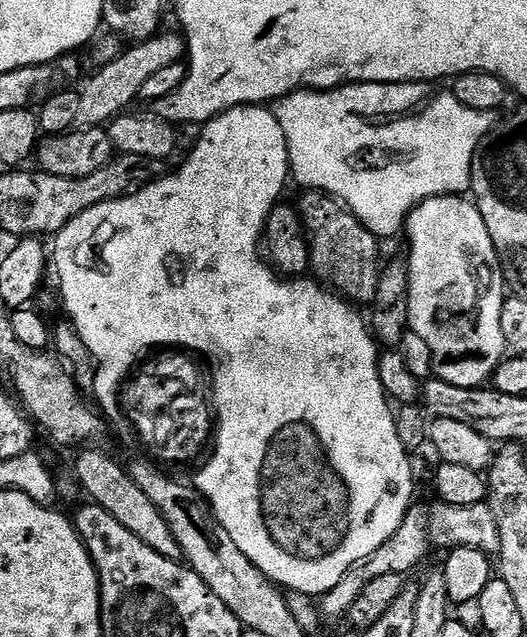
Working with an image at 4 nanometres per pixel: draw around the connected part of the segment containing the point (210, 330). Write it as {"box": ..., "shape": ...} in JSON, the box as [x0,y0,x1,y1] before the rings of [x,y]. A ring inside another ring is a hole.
{"box":[52,105,414,599],"shape":[[[241,105],[214,117],[202,125],[202,134],[196,147],[185,154],[186,162],[178,170],[151,180],[150,184],[115,201],[105,201],[96,207],[88,207],[76,219],[72,219],[53,238],[52,269],[58,272],[58,285],[62,288],[62,301],[66,304],[69,324],[84,339],[91,358],[96,362],[93,396],[105,398],[108,383],[122,373],[126,365],[134,361],[134,353],[150,341],[186,341],[186,345],[198,345],[206,353],[214,353],[218,361],[218,405],[222,405],[222,445],[218,445],[218,457],[214,465],[202,471],[202,485],[197,490],[210,502],[214,517],[232,535],[236,547],[248,555],[248,559],[262,574],[283,590],[303,593],[315,599],[332,591],[340,579],[354,565],[366,561],[380,551],[400,527],[414,497],[414,469],[410,466],[411,454],[400,443],[396,431],[395,410],[386,396],[378,374],[380,346],[368,324],[367,318],[357,313],[355,306],[345,297],[331,291],[317,280],[280,279],[279,274],[264,260],[260,246],[264,241],[266,220],[274,206],[279,204],[282,188],[290,177],[290,160],[284,131],[276,123],[273,112],[261,105]]]}

